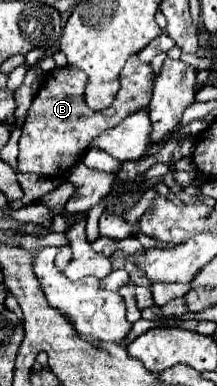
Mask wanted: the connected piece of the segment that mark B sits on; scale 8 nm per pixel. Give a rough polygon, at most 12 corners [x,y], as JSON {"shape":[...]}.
{"shape":[[130,56],[114,102],[84,102],[88,76],[44,74],[18,172],[62,176],[98,134],[146,108],[150,64]]}

